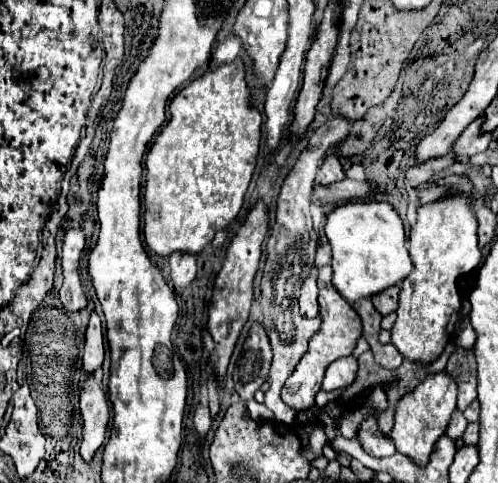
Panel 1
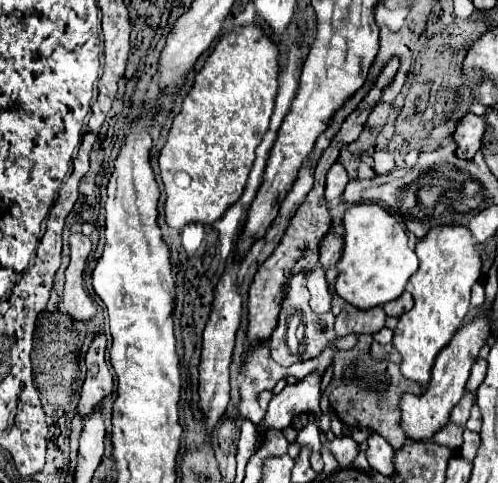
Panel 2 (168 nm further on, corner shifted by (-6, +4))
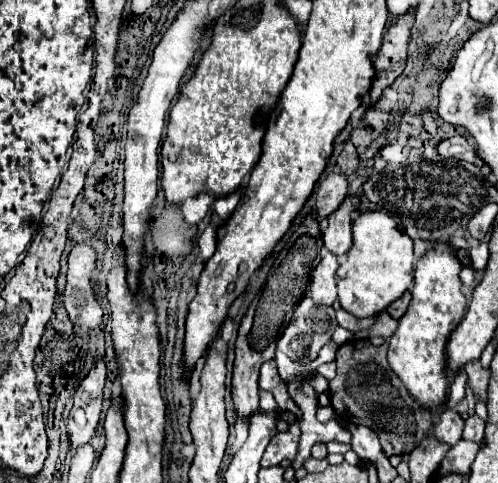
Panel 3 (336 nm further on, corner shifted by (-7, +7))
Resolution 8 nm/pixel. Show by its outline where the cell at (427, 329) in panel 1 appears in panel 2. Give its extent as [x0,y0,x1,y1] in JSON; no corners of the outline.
[393,225,481,385]

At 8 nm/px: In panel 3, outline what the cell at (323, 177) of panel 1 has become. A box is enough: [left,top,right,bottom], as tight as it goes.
[316,170,348,220]

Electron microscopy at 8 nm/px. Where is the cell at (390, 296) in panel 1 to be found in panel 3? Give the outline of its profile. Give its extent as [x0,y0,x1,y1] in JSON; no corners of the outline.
[386,292,410,318]

